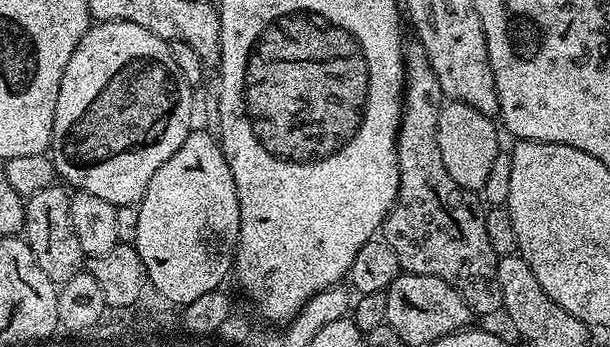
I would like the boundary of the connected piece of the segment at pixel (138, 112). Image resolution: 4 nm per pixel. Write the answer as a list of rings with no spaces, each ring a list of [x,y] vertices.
[[[105,20],[96,22],[89,27],[88,33],[78,42],[74,54],[70,54],[70,62],[66,62],[66,70],[58,86],[58,106],[54,106],[54,126],[52,127],[52,146],[50,155],[52,165],[56,167],[57,177],[65,185],[73,184],[73,189],[94,194],[94,198],[102,198],[114,205],[134,204],[139,205],[150,186],[150,178],[170,158],[174,158],[174,150],[186,142],[189,132],[193,131],[192,124],[192,92],[193,85],[185,80],[174,78],[174,65],[172,63],[172,50],[169,41],[158,38],[158,34],[150,34],[150,30],[138,26],[134,22],[125,20]]]

